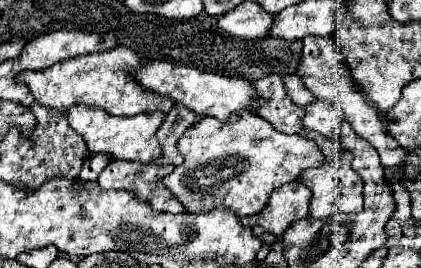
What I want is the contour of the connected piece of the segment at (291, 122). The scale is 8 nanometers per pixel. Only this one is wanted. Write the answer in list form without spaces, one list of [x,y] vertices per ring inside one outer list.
[[[268,75],[254,81],[260,101],[256,103],[258,115],[272,123],[282,133],[300,133],[302,131],[302,111],[304,107],[296,105],[278,75]]]

